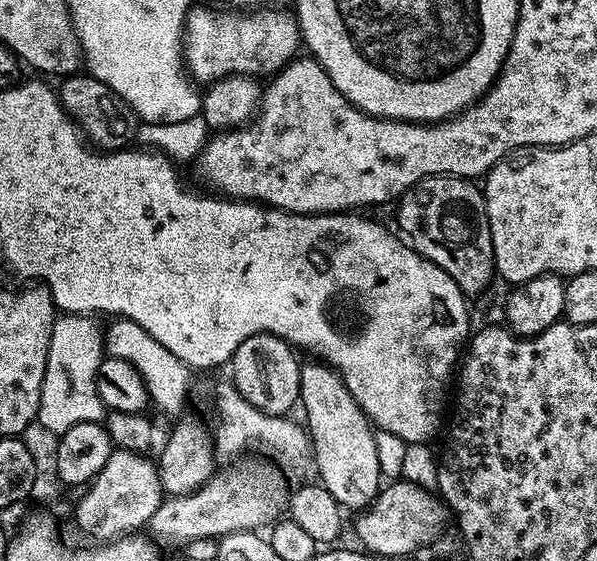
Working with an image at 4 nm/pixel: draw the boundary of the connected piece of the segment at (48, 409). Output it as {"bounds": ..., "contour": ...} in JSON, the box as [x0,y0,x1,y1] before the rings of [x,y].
{"bounds":[36,315,106,435],"contour":[[[60,315],[53,320],[48,366],[44,372],[44,386],[40,392],[40,409],[36,421],[50,432],[62,435],[78,423],[103,422],[106,410],[96,390],[96,379],[101,372],[100,357],[105,356],[101,326],[96,326],[88,315]]]}

